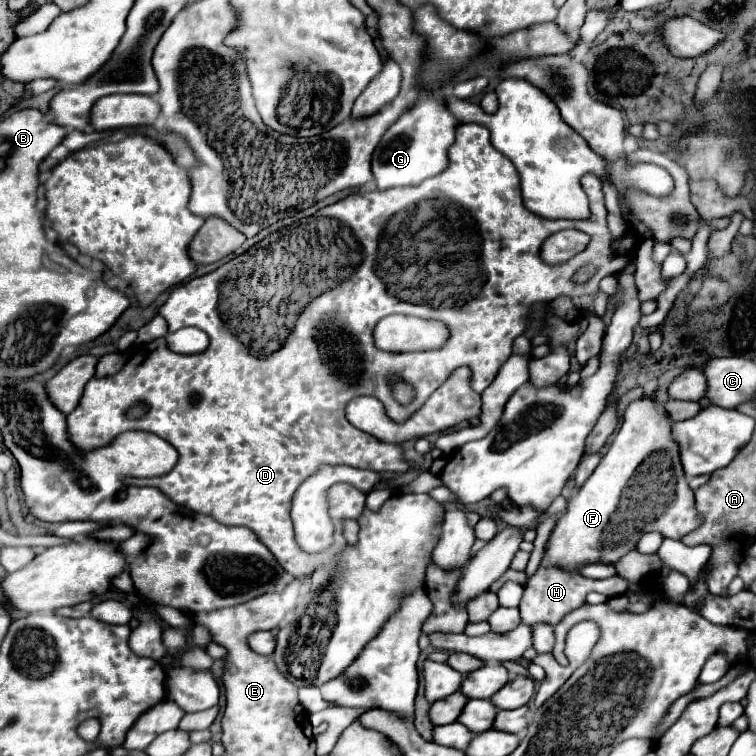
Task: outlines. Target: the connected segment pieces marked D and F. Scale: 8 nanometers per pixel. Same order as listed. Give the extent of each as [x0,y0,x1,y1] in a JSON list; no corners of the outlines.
[[66,122,640,578],[546,392,702,574]]

